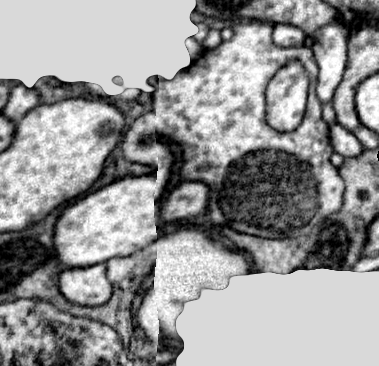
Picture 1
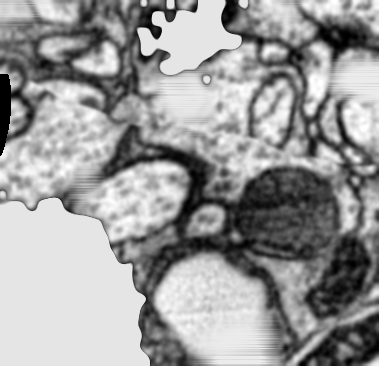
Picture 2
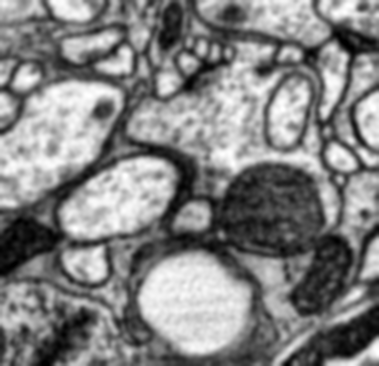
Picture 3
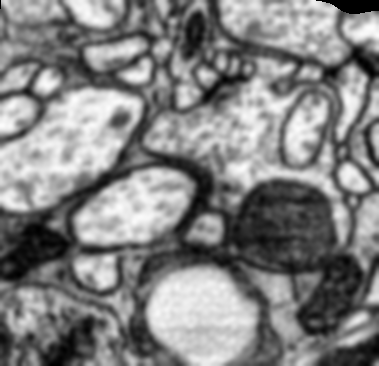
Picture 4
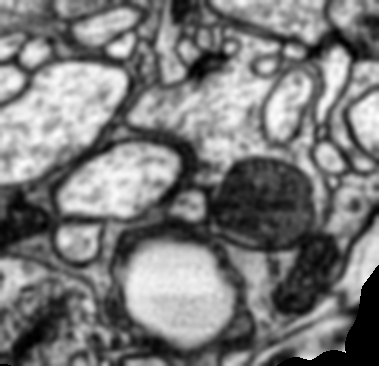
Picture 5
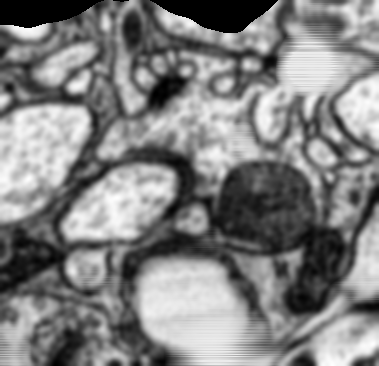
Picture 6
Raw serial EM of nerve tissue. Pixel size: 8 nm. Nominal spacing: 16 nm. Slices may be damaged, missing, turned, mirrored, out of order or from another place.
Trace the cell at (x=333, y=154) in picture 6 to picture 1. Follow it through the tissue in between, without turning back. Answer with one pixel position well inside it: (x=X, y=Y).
(x=344, y=142)

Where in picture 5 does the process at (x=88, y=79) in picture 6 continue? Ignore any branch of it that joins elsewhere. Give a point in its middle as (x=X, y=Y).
(x=119, y=50)

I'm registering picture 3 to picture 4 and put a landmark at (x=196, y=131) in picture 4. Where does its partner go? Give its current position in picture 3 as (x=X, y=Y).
(x=179, y=118)

